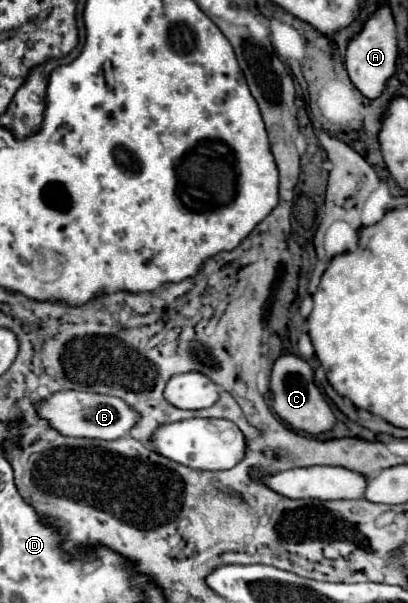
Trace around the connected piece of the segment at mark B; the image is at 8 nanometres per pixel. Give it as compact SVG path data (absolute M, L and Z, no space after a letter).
M58 391L34 405L40 419L44 419L52 429L64 437L90 437L90 439L118 439L128 433L138 421L138 413L130 411L126 403L118 397L84 393L84 391Z

